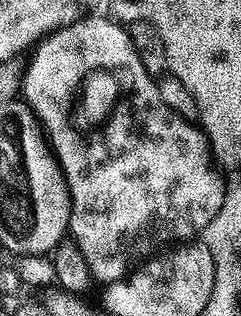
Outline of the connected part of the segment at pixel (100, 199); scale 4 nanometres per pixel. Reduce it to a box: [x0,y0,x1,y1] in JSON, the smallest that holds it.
[21,19,224,282]

